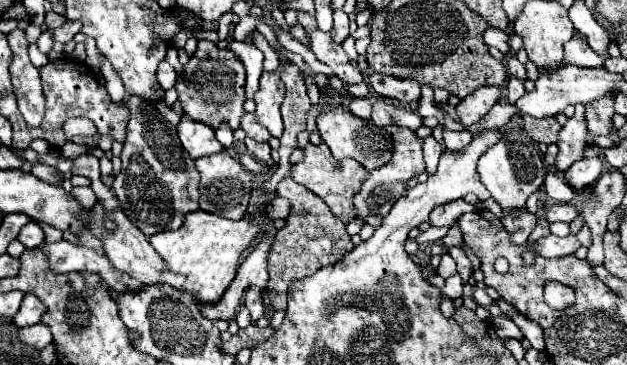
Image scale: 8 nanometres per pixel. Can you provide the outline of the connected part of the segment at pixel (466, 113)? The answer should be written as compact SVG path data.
M486 86L486 88L474 90L470 96L460 100L460 104L456 106L456 116L460 124L466 128L470 124L476 124L482 116L488 114L488 110L500 100L500 96L502 92L498 86Z

